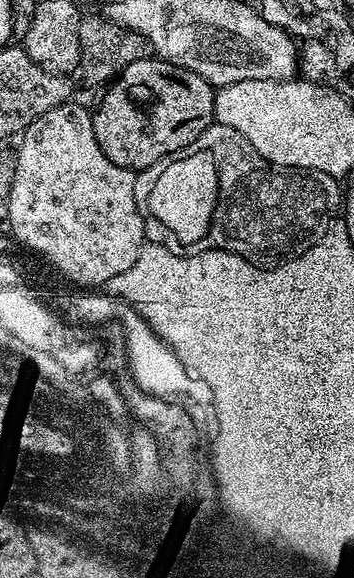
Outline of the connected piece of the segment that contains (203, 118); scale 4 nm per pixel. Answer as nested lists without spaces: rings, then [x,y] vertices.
[[[158,57],[133,61],[133,65],[125,68],[104,91],[107,92],[104,93],[99,108],[94,108],[93,111],[93,129],[97,145],[101,145],[105,157],[109,157],[113,165],[125,167],[128,171],[138,173],[161,161],[161,157],[181,150],[197,137],[201,137],[201,133],[205,133],[205,129],[209,129],[215,122],[216,88],[197,73],[166,63]]]

